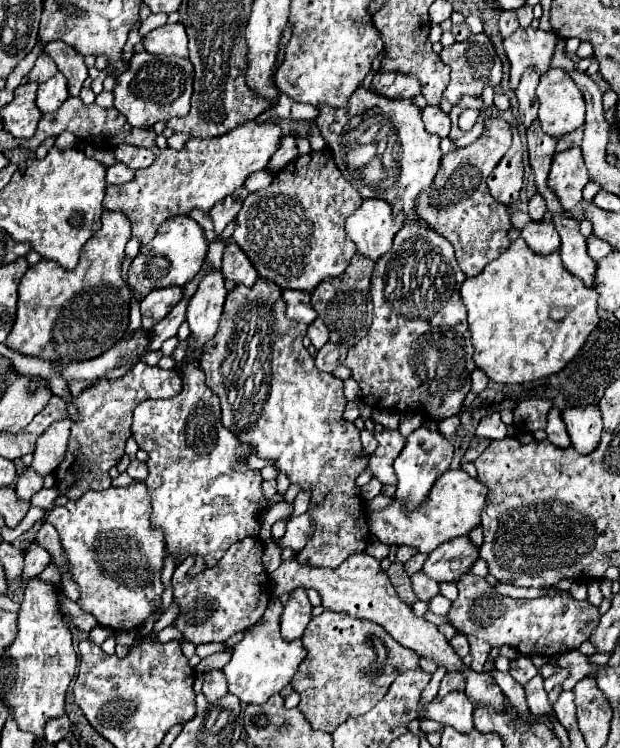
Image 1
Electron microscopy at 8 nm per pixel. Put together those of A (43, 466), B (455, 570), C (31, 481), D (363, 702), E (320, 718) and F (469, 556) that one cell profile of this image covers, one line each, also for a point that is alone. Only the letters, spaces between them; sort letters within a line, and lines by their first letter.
A
B F
C
D E

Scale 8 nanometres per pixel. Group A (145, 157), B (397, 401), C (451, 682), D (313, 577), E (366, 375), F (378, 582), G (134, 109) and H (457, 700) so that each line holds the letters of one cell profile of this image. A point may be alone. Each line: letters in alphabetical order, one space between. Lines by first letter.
A
B E
C
D F
G
H

